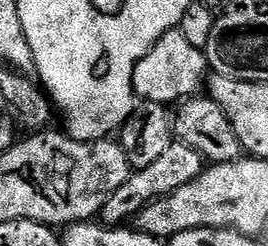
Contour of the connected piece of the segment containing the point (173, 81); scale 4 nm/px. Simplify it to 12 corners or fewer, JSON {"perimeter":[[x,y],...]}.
{"perimeter":[[180,28],[138,63],[132,92],[165,107],[199,94],[205,50]]}

